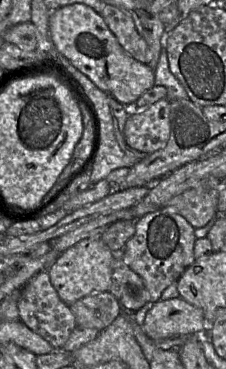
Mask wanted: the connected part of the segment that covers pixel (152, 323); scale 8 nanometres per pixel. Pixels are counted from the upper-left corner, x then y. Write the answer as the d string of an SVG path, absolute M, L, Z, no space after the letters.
M181 297L152 303L142 328L154 341L175 335L202 335L207 331L203 310Z

